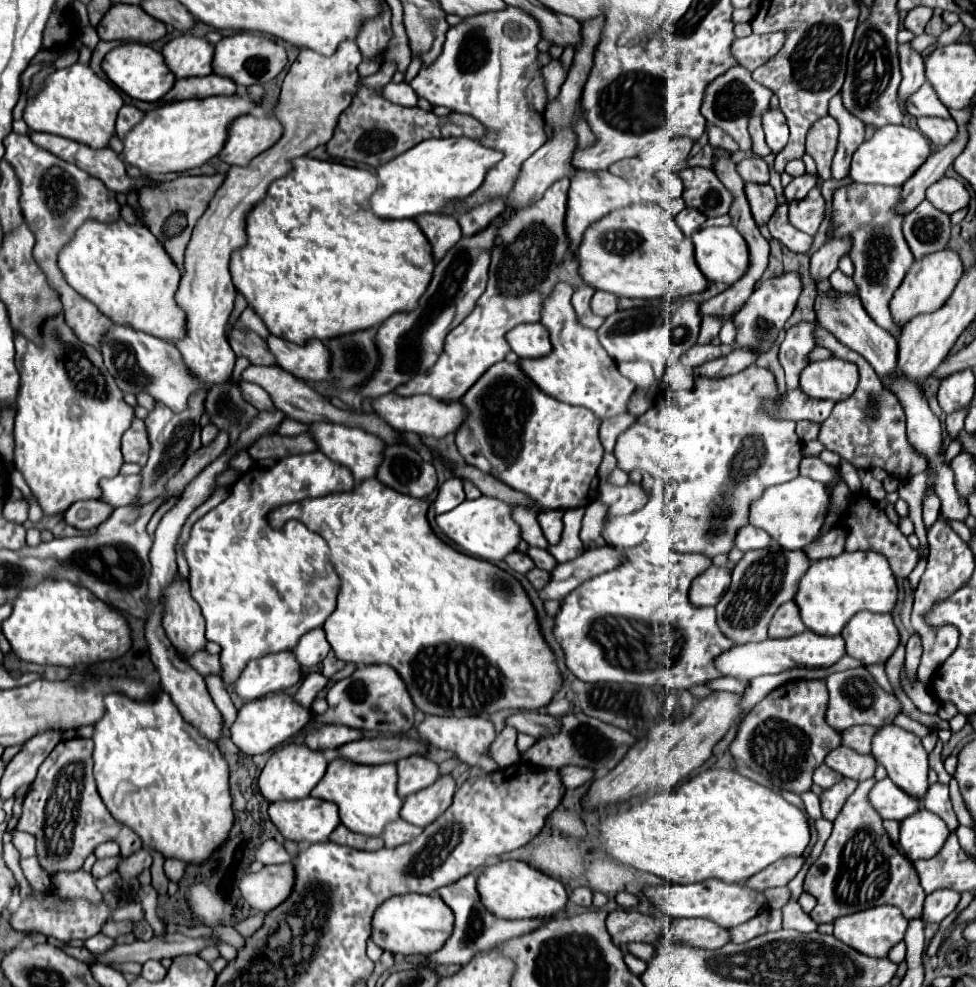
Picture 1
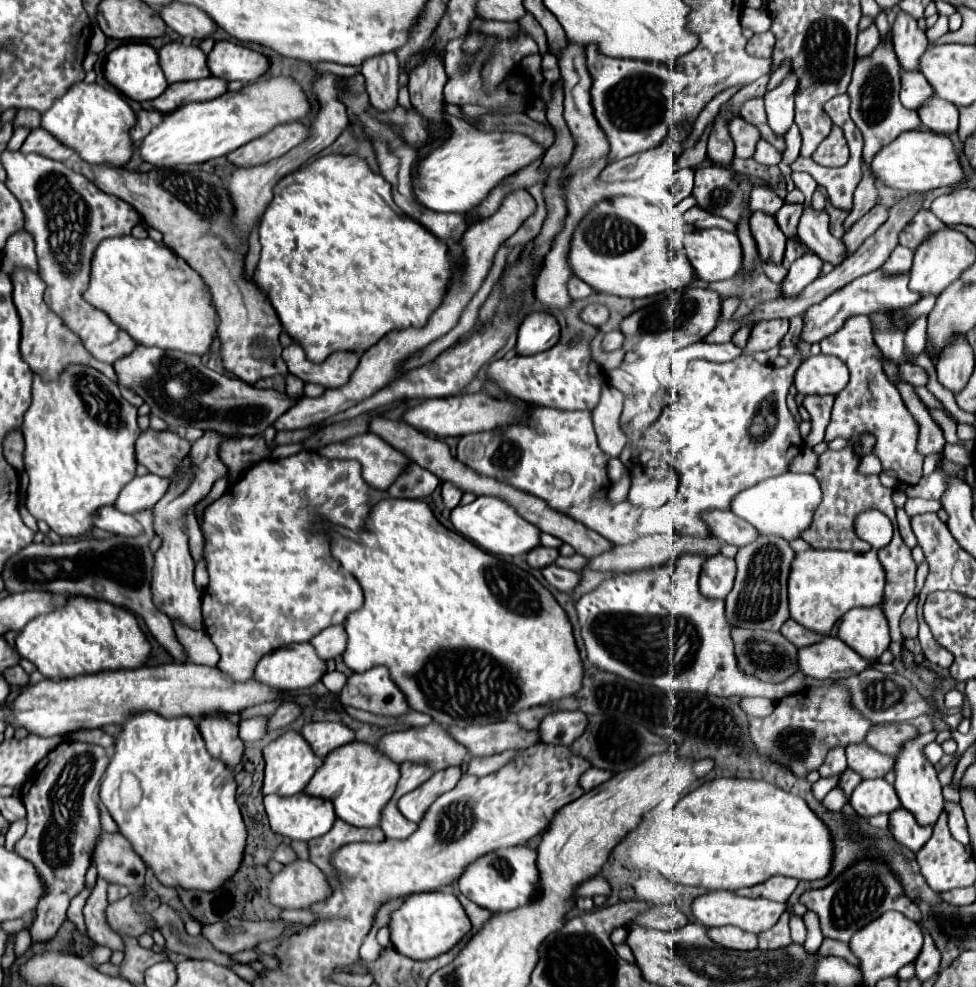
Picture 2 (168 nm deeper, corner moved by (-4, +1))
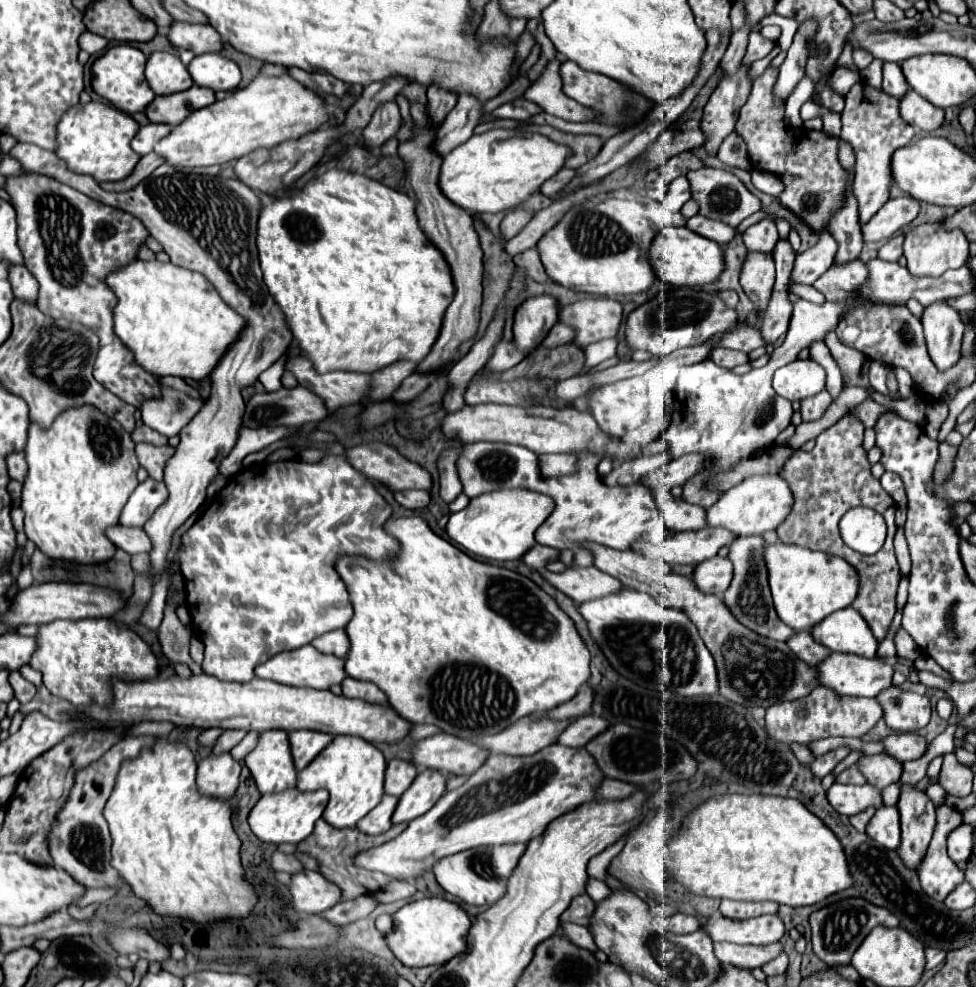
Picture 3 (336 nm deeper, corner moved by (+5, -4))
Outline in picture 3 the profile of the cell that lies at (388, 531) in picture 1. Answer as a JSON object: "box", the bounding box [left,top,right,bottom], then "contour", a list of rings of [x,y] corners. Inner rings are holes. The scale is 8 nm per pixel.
{"box":[337,517,591,739],"contour":[[[421,517],[389,519],[385,529],[393,537],[397,537],[399,543],[403,545],[401,557],[393,559],[391,563],[377,563],[377,561],[369,561],[365,557],[341,557],[341,561],[337,561],[337,571],[347,585],[347,591],[351,595],[351,605],[353,605],[353,619],[345,627],[349,639],[351,639],[351,651],[347,655],[345,671],[347,671],[349,677],[371,681],[381,691],[385,691],[389,705],[401,717],[405,717],[411,723],[437,725],[445,733],[461,737],[461,739],[483,737],[485,733],[499,733],[501,729],[507,729],[509,725],[513,725],[513,721],[519,721],[521,717],[527,717],[531,713],[541,713],[541,711],[547,713],[547,711],[559,707],[561,703],[567,703],[569,699],[573,699],[577,695],[579,687],[583,683],[587,683],[589,661],[591,661],[587,645],[579,637],[571,617],[567,613],[563,613],[559,609],[559,605],[555,603],[555,599],[551,595],[547,595],[541,587],[537,587],[531,579],[523,577],[515,571],[471,559],[461,549],[457,549],[449,541],[435,535]]]}

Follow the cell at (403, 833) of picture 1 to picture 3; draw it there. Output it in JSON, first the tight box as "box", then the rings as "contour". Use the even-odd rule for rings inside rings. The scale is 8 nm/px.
{"box":[357,795,397,835],"contour":[[[383,795],[383,799],[379,801],[379,805],[375,809],[371,809],[357,823],[357,829],[361,833],[367,833],[367,835],[381,835],[381,833],[389,831],[389,827],[391,827],[391,815],[395,811],[395,805],[397,805],[397,797]]]}

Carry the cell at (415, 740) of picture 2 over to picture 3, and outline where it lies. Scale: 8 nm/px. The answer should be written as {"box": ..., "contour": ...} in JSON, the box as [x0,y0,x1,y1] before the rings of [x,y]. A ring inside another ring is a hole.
{"box":[413,733,489,775],"contour":[[[447,733],[427,737],[413,747],[413,763],[425,769],[437,769],[451,775],[473,775],[489,757],[467,739]]]}

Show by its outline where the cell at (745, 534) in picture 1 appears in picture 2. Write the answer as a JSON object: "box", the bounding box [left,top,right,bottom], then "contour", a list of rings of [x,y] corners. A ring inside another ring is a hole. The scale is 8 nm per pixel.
{"box":[704,510,760,548],"contour":[[[712,510],[712,512],[706,512],[704,518],[706,518],[706,524],[708,524],[712,536],[720,538],[726,544],[734,544],[738,548],[752,544],[760,536],[750,522],[734,516],[728,510],[726,512],[722,512],[722,510],[714,512]]]}

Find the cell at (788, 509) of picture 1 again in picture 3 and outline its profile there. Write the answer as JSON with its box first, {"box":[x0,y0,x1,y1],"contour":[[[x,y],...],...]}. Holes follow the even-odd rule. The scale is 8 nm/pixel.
{"box":[707,475,793,535],"contour":[[[753,475],[725,491],[717,499],[717,505],[711,505],[707,509],[707,521],[709,525],[725,527],[737,535],[761,535],[763,531],[777,529],[777,525],[787,517],[791,507],[793,493],[779,475]]]}

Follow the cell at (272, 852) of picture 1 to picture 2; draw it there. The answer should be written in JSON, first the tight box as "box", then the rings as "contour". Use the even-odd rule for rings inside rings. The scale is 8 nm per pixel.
{"box":[274,844,296,864],"contour":[[[280,844],[280,846],[276,848],[276,852],[274,852],[274,860],[278,860],[280,864],[290,864],[290,862],[296,860],[296,854],[294,854],[294,850],[292,850],[290,846]]]}

